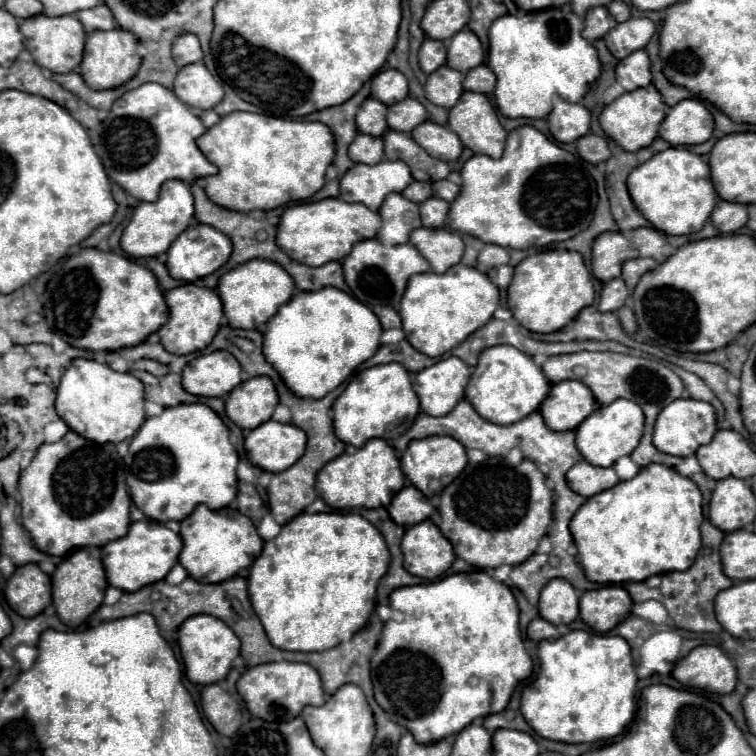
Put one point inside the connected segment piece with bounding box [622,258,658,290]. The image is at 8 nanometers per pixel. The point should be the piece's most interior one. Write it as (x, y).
(631, 271)

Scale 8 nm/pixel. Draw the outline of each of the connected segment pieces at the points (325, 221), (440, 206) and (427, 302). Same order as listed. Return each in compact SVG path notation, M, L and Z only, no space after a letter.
M324 198L318 202L288 206L280 216L276 242L278 248L286 252L292 260L306 266L322 266L332 260L344 260L356 242L374 238L380 226L382 218L378 212L372 212L362 204L344 202L340 198Z
M430 196L426 202L420 202L420 216L424 228L442 228L446 224L446 216L450 210L450 202Z
M454 264L446 274L422 272L414 274L406 286L400 304L402 330L406 340L422 354L436 358L456 348L472 332L482 328L498 308L498 288L476 268Z

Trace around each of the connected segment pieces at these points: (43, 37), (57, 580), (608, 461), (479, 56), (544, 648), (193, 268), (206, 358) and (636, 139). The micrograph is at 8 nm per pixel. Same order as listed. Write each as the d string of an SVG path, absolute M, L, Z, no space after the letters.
M38 14L34 18L26 18L18 22L19 30L24 34L24 42L26 48L30 50L30 54L34 56L34 62L50 72L72 72L78 68L78 64L82 62L82 50L84 50L84 28L78 22L78 18L74 16L58 16L58 18L50 18L44 14Z
M84 548L72 552L68 560L64 560L52 574L52 600L60 620L66 626L80 626L102 604L106 588L108 582L102 570L102 562L98 558L92 558Z
M620 398L608 406L598 406L586 418L586 422L582 422L582 426L576 428L576 446L578 446L578 450L586 462L590 462L592 466L608 468L618 458L628 456L638 446L642 432L644 432L642 408L636 402Z
M464 28L462 32L458 32L450 44L448 44L448 66L460 72L468 72L476 66L480 66L484 60L484 50L482 44L478 40L478 36Z
M572 630L570 634L560 636L556 640L542 640L538 644L538 658L540 658L538 678L522 690L522 704L520 704L522 716L538 736L568 744L594 742L620 736L632 722L636 712L638 676L634 672L630 646L622 636Z
M190 224L170 246L168 250L168 272L172 278L176 280L184 280L184 282L198 282L204 276L210 276L212 272L216 272L230 256L230 238L226 238L226 234L222 234L220 230L214 230L212 226L202 226L202 224Z
M216 350L194 358L182 372L182 386L196 396L226 396L242 382L238 360L226 352Z
M650 84L646 88L626 92L624 96L620 96L612 104L608 104L600 114L600 126L606 132L606 136L612 138L618 146L622 146L628 152L636 152L636 150L652 144L664 116L666 116L666 104L662 102L660 92Z

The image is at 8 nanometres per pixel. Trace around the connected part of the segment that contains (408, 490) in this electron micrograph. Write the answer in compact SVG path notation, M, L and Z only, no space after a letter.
M406 486L392 498L388 512L396 524L414 526L426 520L434 512L434 506L418 488Z

